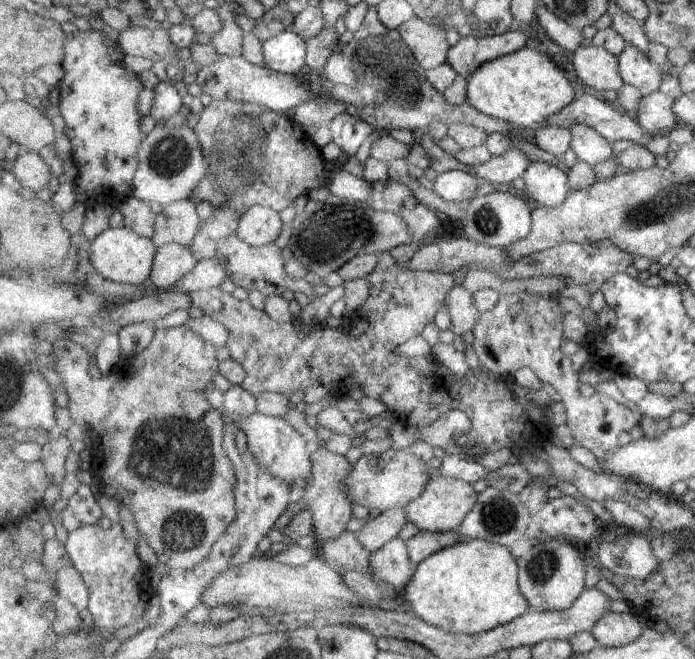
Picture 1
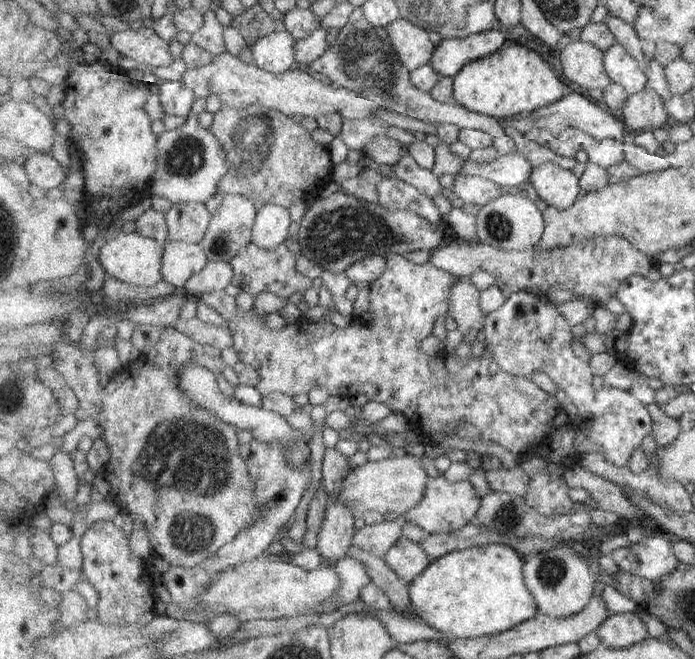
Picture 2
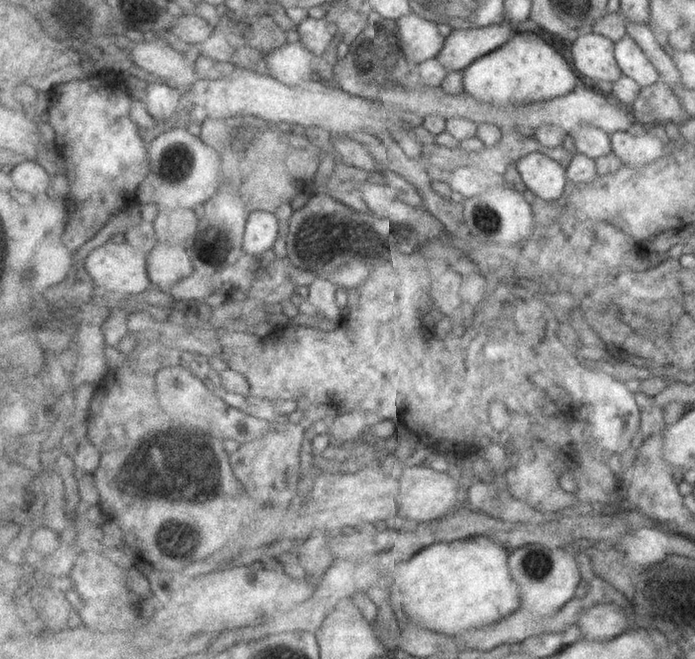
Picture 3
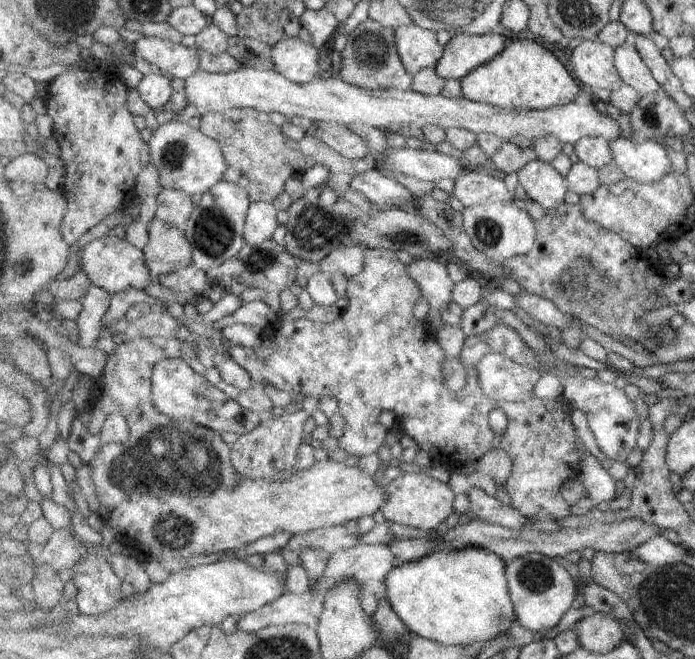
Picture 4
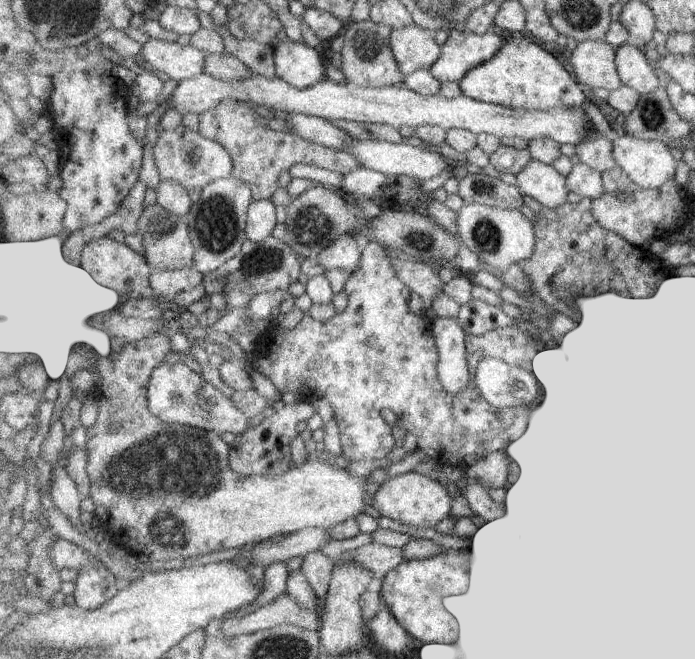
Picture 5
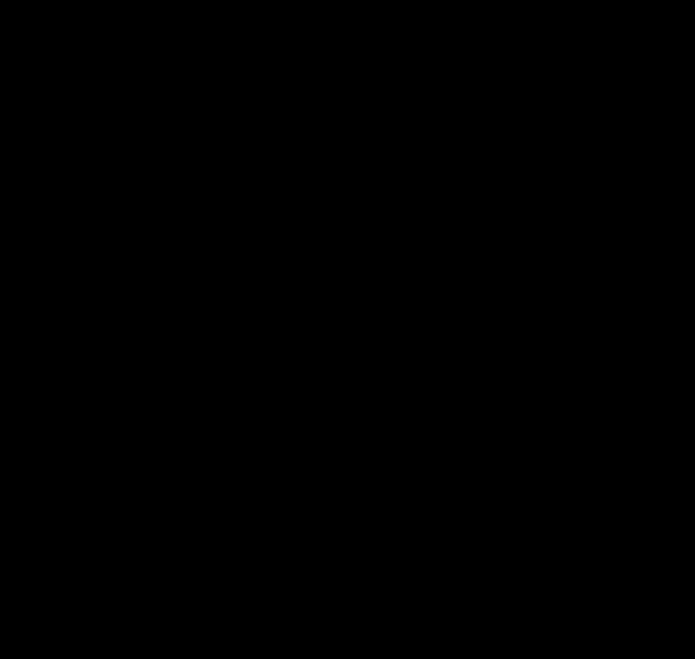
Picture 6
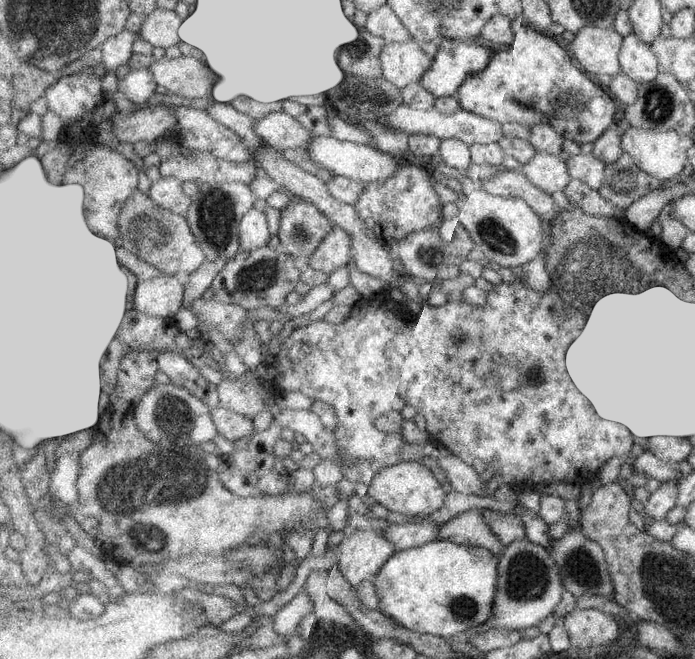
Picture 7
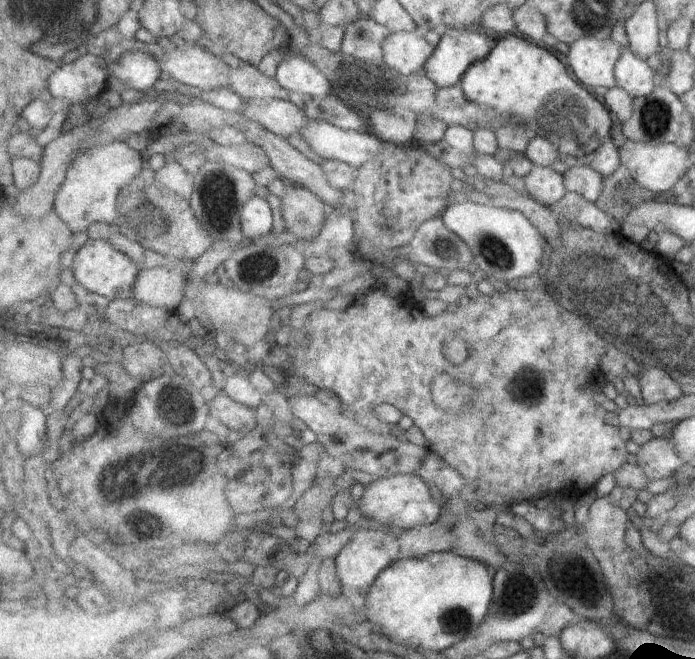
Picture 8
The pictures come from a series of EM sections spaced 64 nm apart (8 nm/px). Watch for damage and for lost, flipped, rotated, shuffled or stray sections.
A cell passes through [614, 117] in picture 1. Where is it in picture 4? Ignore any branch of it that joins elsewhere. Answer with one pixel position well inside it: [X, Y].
[324, 99]

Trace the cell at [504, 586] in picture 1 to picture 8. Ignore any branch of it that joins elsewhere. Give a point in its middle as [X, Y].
[427, 602]

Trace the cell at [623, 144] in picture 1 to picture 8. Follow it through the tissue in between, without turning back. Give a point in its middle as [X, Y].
[657, 169]

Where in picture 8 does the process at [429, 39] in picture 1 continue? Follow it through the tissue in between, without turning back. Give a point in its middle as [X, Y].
[408, 52]

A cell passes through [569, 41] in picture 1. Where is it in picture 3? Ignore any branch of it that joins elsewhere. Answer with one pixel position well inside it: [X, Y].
[544, 15]

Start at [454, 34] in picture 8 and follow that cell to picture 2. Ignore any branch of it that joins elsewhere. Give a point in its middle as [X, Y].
[454, 54]

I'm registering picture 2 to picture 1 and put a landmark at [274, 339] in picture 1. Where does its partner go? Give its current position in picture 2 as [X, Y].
[286, 340]

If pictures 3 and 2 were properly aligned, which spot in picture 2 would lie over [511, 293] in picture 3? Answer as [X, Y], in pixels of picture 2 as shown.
[523, 302]

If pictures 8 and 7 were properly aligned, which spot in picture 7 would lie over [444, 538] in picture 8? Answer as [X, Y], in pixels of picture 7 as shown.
[448, 526]

